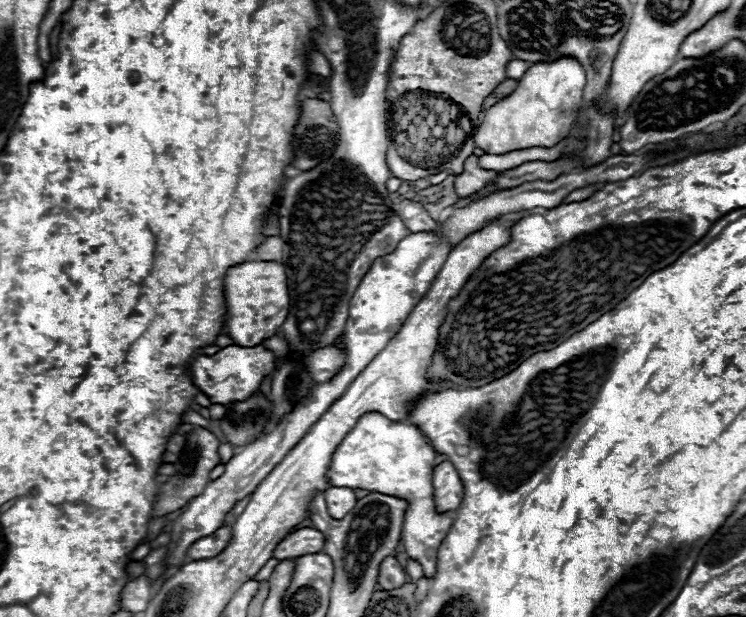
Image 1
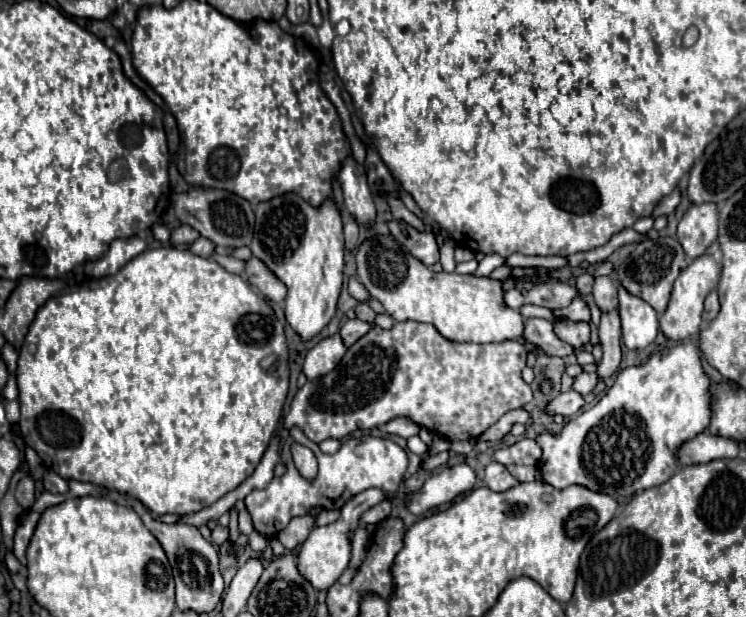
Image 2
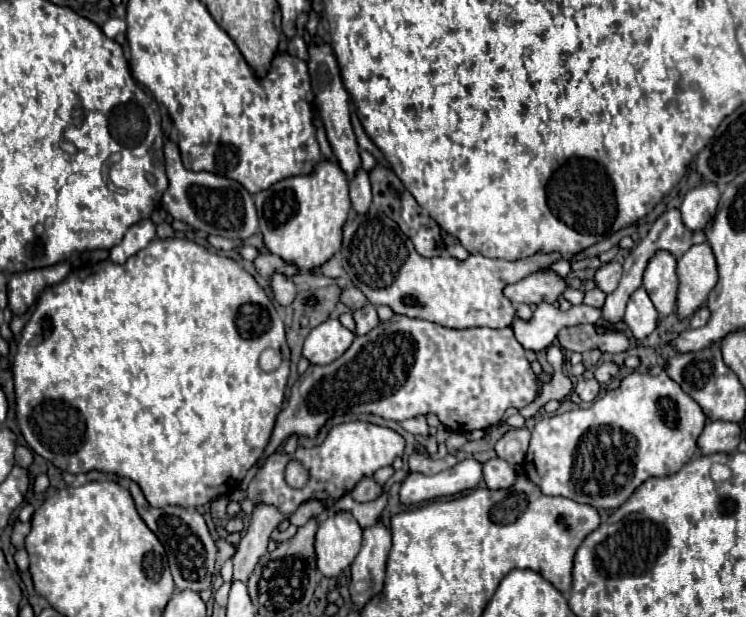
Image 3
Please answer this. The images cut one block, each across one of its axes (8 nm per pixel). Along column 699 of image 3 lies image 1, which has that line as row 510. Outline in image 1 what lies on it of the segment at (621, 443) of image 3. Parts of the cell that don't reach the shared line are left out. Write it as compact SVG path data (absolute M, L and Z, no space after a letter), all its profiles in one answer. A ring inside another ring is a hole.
M370 412L362 416L358 424L346 434L342 444L336 448L332 466L328 470L328 478L334 486L394 494L394 498L408 502L400 540L404 544L406 556L422 566L428 580L432 580L436 574L440 544L454 522L454 512L440 514L434 506L434 456L436 450L416 426L406 422L390 422L384 416Z

